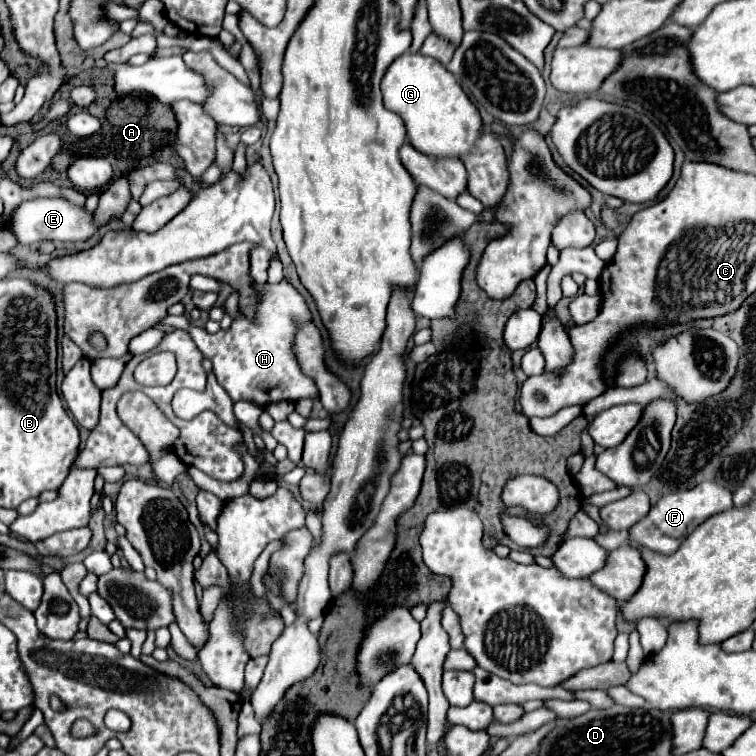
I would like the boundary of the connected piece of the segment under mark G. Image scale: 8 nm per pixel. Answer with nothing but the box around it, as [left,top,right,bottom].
[382,52,482,156]

